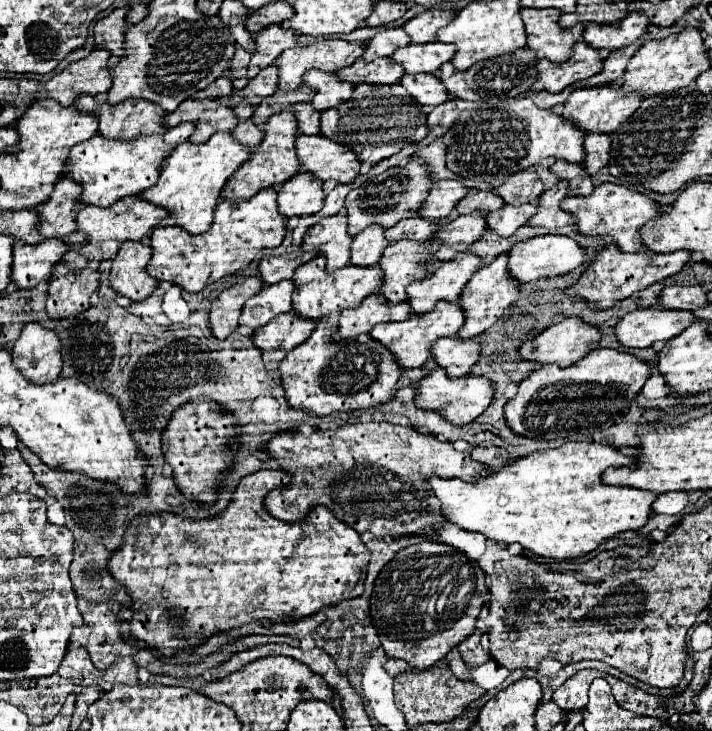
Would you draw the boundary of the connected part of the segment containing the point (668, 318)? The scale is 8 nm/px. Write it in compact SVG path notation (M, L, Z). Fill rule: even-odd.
M660 307L638 309L626 313L618 321L614 333L624 347L642 349L658 341L670 341L672 337L680 335L692 321L694 317L686 311L666 311Z

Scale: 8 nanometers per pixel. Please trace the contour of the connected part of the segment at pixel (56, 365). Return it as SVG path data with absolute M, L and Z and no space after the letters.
M28 323L28 325L24 325L18 341L12 347L12 359L14 359L14 365L18 369L22 369L22 373L28 377L28 381L42 385L42 383L50 383L50 381L58 379L58 375L62 371L60 349L62 349L62 341L54 331L44 329L40 323Z

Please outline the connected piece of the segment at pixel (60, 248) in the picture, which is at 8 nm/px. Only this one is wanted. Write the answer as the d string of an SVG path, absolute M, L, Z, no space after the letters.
M70 233L66 237L44 239L38 245L26 245L18 241L14 245L14 273L12 281L20 289L32 289L40 281L50 281L54 265L62 261L62 257L76 249L76 245L84 245L88 241L86 233Z

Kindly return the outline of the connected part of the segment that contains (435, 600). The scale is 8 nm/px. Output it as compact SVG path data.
M424 541L412 547L406 547L396 553L394 561L390 561L378 575L374 583L374 593L370 597L370 617L374 629L378 629L382 649L388 657L404 659L414 669L426 671L428 667L442 661L452 647L470 637L476 629L478 613L484 605L484 571L476 561L470 561L466 555L456 551L450 545Z

